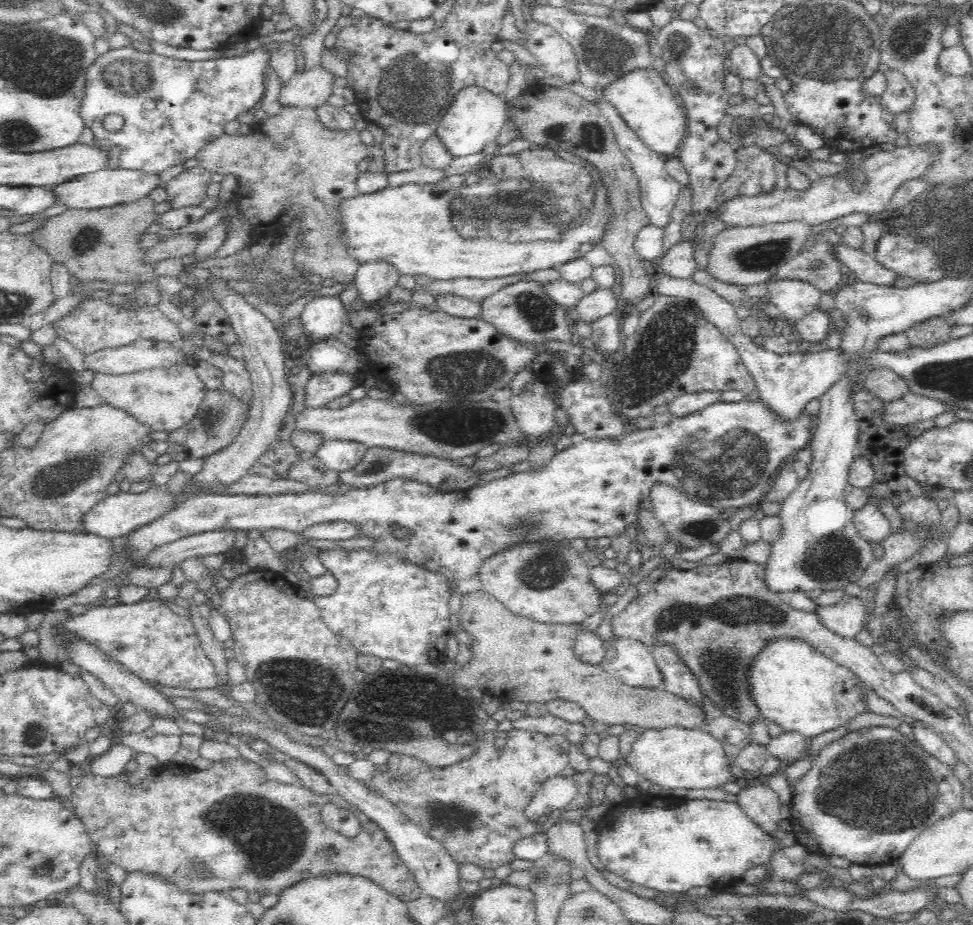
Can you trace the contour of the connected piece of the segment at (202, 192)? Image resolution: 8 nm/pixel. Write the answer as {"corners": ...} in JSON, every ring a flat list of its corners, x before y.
{"corners":[[199,165,186,168,165,183,166,204,170,210,200,206,208,197,212,174]]}

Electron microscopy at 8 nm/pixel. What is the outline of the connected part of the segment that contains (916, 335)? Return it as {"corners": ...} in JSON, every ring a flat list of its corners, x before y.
{"corners":[[942,317,932,318,923,327,906,330,904,334,910,339,915,348,923,348,924,350,944,346,946,342,953,339,951,326,948,326]]}

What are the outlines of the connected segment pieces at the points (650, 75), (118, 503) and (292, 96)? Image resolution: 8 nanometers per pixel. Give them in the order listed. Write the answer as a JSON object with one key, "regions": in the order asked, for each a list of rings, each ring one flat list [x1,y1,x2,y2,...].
{"regions":[[[650,64,622,71,600,90,604,101,615,108,618,116,638,137,665,158,676,154,687,125,682,105,674,97,671,86,668,86,666,81,662,78,660,70]],[[150,487,142,493,118,491,113,496,104,497,88,512,84,512,77,524,87,533,96,533,113,539,124,537,136,531,140,526,144,526,144,524,148,524,166,514,171,509,172,501,172,497,168,497,168,493,160,487]],[[322,65,296,72,284,83,280,92,280,104,316,108,337,92,337,89,334,90,334,84,338,82,338,78,340,76]]]}

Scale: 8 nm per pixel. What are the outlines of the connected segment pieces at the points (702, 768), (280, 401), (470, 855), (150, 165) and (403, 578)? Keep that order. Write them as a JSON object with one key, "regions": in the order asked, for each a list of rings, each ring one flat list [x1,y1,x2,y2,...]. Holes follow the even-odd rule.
{"regions":[[[685,726,640,728,626,757,627,764,639,777,671,790,718,788,720,784,736,780,738,776,737,772,728,769,723,744,705,728]],[[216,278,211,279,210,290,216,299,224,303,224,308,230,315,234,332,238,335,244,356,244,364,252,382,254,394,253,408,249,412,248,420,240,430,234,443,225,450,206,455,204,470,196,474,194,479,204,483,231,483,244,476,248,469,255,465,258,455,268,448,272,438,282,426,283,418,294,403,294,390,287,376,285,355,281,334,274,327,268,316,248,304,244,297,220,283]],[[513,728,511,731,504,732,499,738,497,733,487,733,486,738,483,739,482,744,478,747,476,754,471,756,469,759,456,762,448,768,436,768,426,766,421,760,418,760,415,756,408,753,391,752,388,756,388,760,384,764,375,764,372,767,372,772,368,782,365,784,367,792,371,792,384,800,393,804,395,808,399,810,410,822,413,822,416,826,420,827,420,830,426,831,431,838,434,838,437,842,440,842,444,848,448,850,448,853,458,862,459,864,472,864,477,866,483,871,491,874,495,869,502,865,510,865,512,861,516,860,517,854,515,854,515,847,519,840,532,836,532,834,544,832,551,827,554,822,558,822,562,819,562,811,555,813,554,818,546,816,546,818,532,819,526,815,526,806,530,804,532,797,536,794,536,791,541,787,541,784,551,776,556,776,560,771,565,770,566,766,569,765,569,742,565,736,557,734,546,734,546,733,535,733,529,730]],[[134,40,131,47,110,49,97,56,88,70,88,86,80,113,86,126,93,131,94,143,110,147,112,158,108,162,109,168,136,168,160,174,195,157,206,141,218,138,224,132,227,122,237,120,239,114,260,100,265,91,265,70,273,47,258,47,242,56,188,61,154,53,149,44],[110,113,124,118,120,131,108,132,102,127,102,119]],[[342,548,321,551,319,560,338,578,338,588,332,596,316,596,313,599,330,630,352,641,354,648,361,654,374,654,406,664,424,664,432,660,434,665,443,665,441,656,444,655,446,635,449,633,448,618,452,616,448,608,448,576,422,566,403,564,395,558,374,558,366,549,352,552,346,552]]]}

